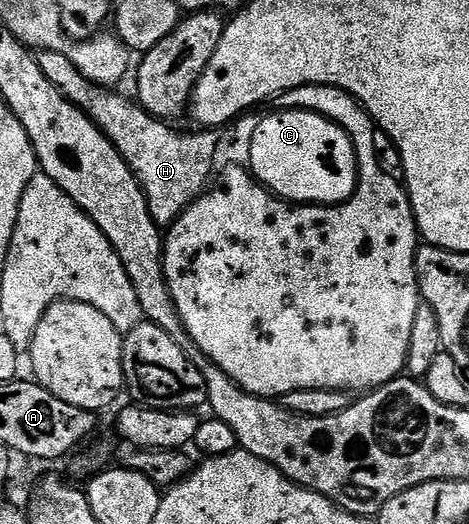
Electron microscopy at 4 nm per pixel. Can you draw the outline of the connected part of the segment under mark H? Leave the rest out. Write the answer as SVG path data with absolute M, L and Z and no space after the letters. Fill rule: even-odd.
M41 50L37 54L40 71L52 82L52 87L56 87L73 105L80 107L96 123L96 127L113 143L116 151L120 151L122 158L128 163L128 167L136 175L144 195L148 199L148 211L152 219L159 227L169 227L174 224L185 209L192 204L197 197L202 196L207 190L210 158L215 158L215 137L207 134L201 135L199 131L192 133L181 133L178 129L173 129L173 124L159 121L148 111L144 111L137 100L125 97L122 93L114 93L113 88L105 85L98 85L90 81L76 69L72 60L65 57L60 51Z

